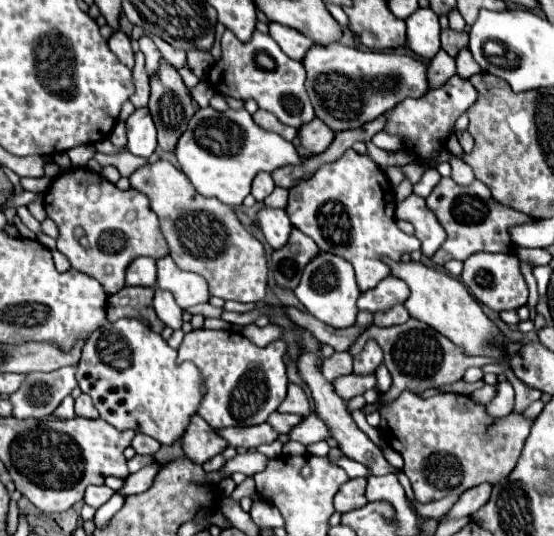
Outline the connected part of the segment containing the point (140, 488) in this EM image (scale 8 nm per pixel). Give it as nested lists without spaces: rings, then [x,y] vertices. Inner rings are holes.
[[[151,463],[151,465],[147,465],[147,467],[143,467],[141,471],[129,475],[129,477],[125,479],[125,487],[121,489],[121,493],[123,493],[123,495],[137,495],[137,493],[147,491],[147,489],[153,485],[153,479],[155,479],[157,471],[159,471],[159,467]]]

